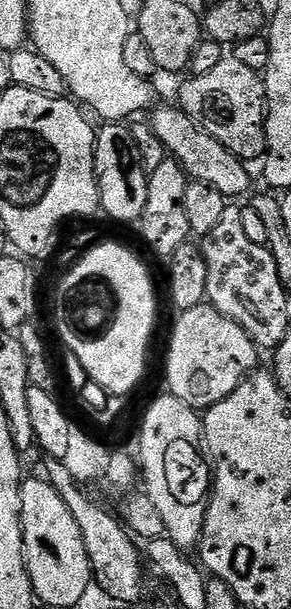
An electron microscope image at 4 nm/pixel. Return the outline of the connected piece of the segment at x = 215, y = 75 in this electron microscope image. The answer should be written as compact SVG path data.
M223 56L220 63L216 63L216 67L212 67L212 71L208 71L208 75L200 75L199 77L191 76L190 81L186 81L179 91L178 97L180 108L183 113L187 113L193 121L204 131L208 131L208 135L212 135L212 139L216 139L224 147L228 147L228 151L232 151L232 155L236 155L240 160L247 163L253 163L257 157L261 158L266 152L266 82L260 76L259 70L252 67L244 67L244 63L240 63L237 56Z

